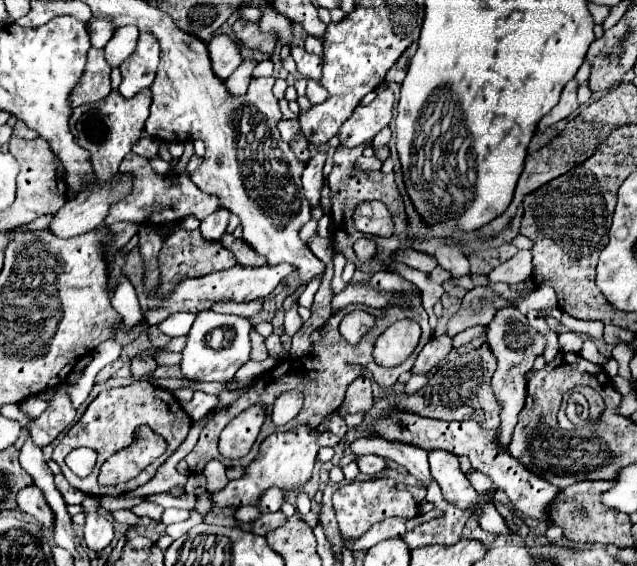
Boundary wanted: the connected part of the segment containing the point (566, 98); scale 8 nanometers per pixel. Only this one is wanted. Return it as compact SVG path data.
M570 80L570 82L564 86L564 90L562 90L560 102L556 104L556 108L554 108L550 114L546 114L546 116L538 122L538 128L536 128L538 132L544 132L548 126L552 126L552 124L556 124L556 122L568 118L570 114L574 114L574 112L578 110L580 104L578 104L578 100L576 100L576 90L578 90L576 82Z

